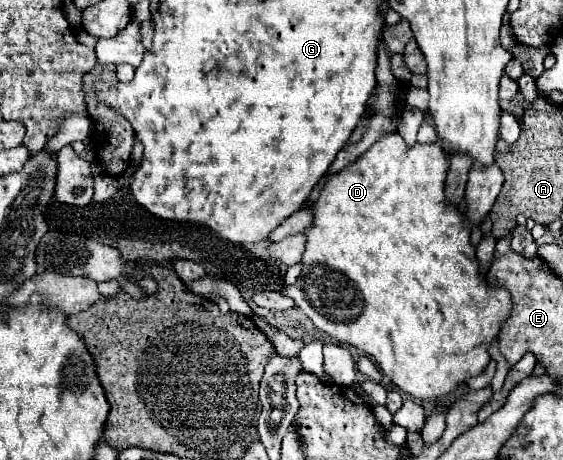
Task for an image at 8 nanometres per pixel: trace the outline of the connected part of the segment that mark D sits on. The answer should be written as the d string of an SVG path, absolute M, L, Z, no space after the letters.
M387 133L383 135L367 153L363 153L355 163L345 167L341 173L329 175L325 189L319 195L319 201L311 205L313 209L313 227L305 231L307 235L307 249L303 255L303 273L299 275L299 281L287 289L283 289L283 295L291 297L299 309L307 313L307 317L315 323L317 329L333 335L339 343L353 345L359 351L367 353L369 357L375 357L375 363L383 369L383 373L407 395L419 399L419 401L439 401L441 397L447 397L457 385L463 385L469 377L475 377L483 373L487 363L491 361L489 345L497 339L501 325L511 317L511 295L505 287L489 285L481 277L481 265L475 255L475 247L471 245L471 233L467 229L469 221L465 213L459 207L447 207L445 197L445 179L449 171L449 159L445 157L439 143L421 145L415 143L413 147L407 147L403 137L399 133Z

